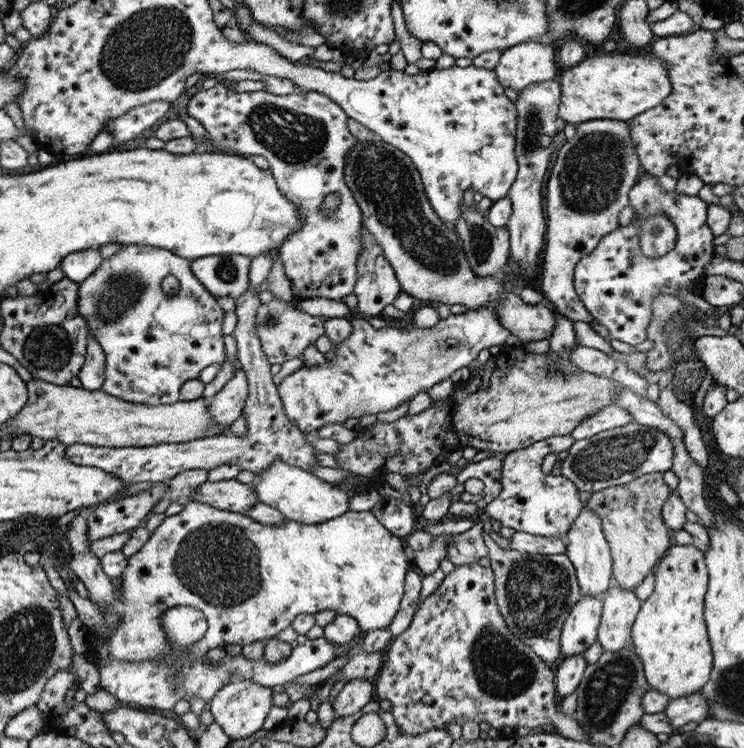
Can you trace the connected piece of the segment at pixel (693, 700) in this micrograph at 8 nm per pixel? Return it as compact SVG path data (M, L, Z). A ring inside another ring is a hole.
M700 692L689 694L687 697L676 697L669 700L664 712L668 716L673 732L688 724L689 721L700 722L709 716L709 702Z

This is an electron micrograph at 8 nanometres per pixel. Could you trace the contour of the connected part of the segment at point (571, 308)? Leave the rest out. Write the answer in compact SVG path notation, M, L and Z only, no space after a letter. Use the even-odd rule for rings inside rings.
M596 119L581 122L576 126L576 134L557 150L554 167L546 183L547 233L544 243L544 263L538 276L538 289L552 303L553 309L572 322L600 324L584 307L574 288L574 271L582 258L587 257L600 239L618 227L618 215L629 205L630 189L637 183L641 162L632 144L629 122L612 119Z

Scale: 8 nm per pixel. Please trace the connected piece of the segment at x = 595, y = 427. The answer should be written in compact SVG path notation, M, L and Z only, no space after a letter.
M616 404L605 406L597 410L594 414L589 414L576 428L570 436L575 441L591 438L605 430L612 430L618 426L626 426L633 422L633 416Z

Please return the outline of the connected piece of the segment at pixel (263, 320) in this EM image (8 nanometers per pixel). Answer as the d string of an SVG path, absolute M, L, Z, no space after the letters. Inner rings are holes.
M275 296L267 304L260 304L256 311L256 334L270 365L282 365L285 360L302 356L308 346L325 335L324 320L328 319L305 315L293 302L282 302Z

